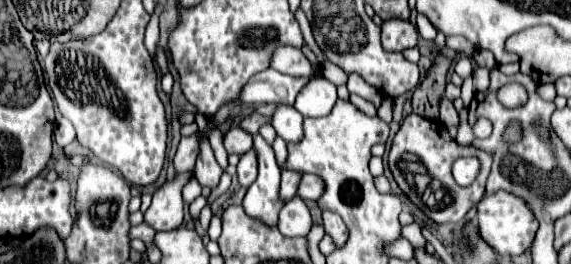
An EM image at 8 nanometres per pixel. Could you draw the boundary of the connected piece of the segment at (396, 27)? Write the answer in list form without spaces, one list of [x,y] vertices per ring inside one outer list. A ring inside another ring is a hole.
[[[391,19],[381,25],[381,43],[385,51],[403,51],[417,45],[417,29],[409,21]]]

